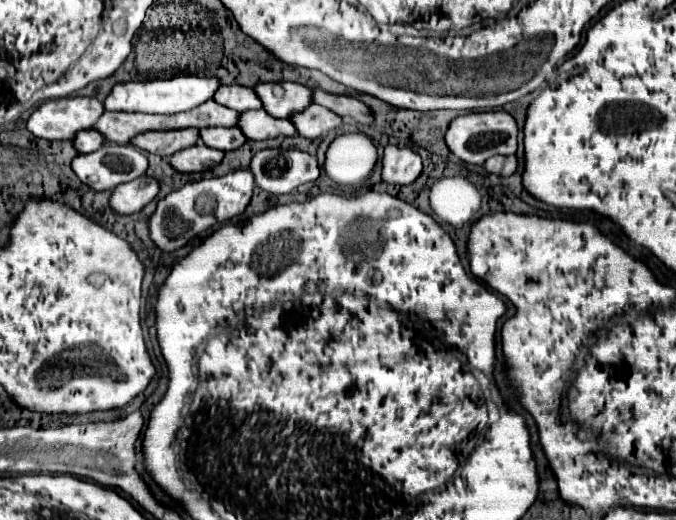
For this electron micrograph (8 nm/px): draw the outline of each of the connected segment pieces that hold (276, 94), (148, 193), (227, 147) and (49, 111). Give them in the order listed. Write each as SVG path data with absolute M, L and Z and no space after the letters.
M258 83L254 87L262 109L272 117L290 117L312 103L312 91L300 83Z
M138 177L124 185L118 185L110 195L110 207L118 215L130 215L140 211L158 195L158 181L152 177Z
M206 127L200 131L200 141L218 151L232 151L246 143L238 127Z
M62 97L44 101L28 119L26 127L34 137L60 141L72 139L76 131L90 129L104 113L104 105L94 97Z

